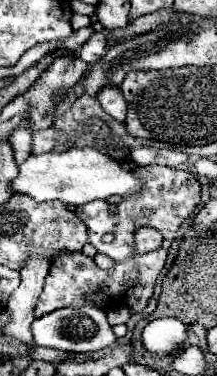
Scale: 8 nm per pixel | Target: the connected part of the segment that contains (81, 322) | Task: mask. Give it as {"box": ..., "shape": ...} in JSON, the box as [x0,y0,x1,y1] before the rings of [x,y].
{"box":[32,307,116,353],"shape":[[[66,307],[66,309],[56,309],[54,313],[48,313],[40,319],[32,321],[32,337],[34,343],[40,347],[54,347],[54,349],[62,349],[62,351],[74,351],[74,353],[86,353],[86,351],[100,351],[110,347],[116,341],[116,335],[112,331],[112,327],[108,325],[106,313],[102,313],[102,309],[98,307]]]}

